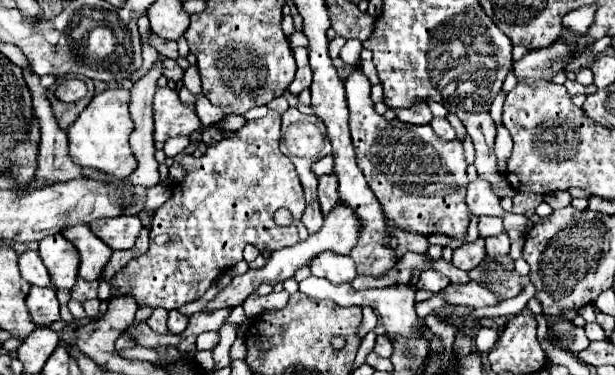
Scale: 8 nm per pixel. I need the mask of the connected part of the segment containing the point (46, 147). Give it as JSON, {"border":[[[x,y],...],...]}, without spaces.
{"border":[[[24,68],[24,80],[32,92],[32,102],[34,102],[34,112],[36,112],[36,118],[40,122],[40,132],[42,132],[42,140],[40,140],[40,152],[38,152],[38,170],[36,170],[36,178],[38,180],[44,180],[46,184],[60,184],[60,182],[66,182],[66,180],[72,180],[72,178],[80,178],[82,176],[82,168],[80,166],[74,166],[70,162],[70,156],[68,156],[68,138],[66,138],[66,132],[58,128],[58,122],[54,120],[54,112],[52,112],[52,106],[46,98],[46,88],[42,88],[40,84],[40,76],[34,74],[32,70],[26,70]]]}

